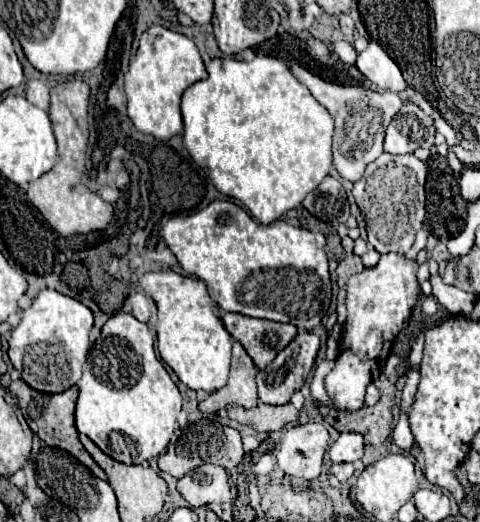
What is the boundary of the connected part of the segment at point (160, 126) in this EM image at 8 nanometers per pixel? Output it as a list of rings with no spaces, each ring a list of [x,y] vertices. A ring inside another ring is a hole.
[[[151,26],[139,42],[139,50],[125,74],[125,94],[127,94],[127,114],[135,128],[143,134],[151,134],[159,140],[169,140],[183,130],[181,120],[181,94],[193,82],[203,80],[207,70],[203,66],[201,54],[191,38],[181,32],[169,30],[165,26]]]

